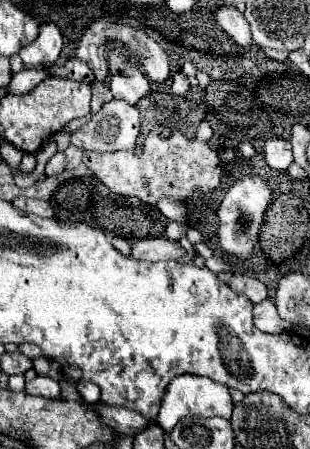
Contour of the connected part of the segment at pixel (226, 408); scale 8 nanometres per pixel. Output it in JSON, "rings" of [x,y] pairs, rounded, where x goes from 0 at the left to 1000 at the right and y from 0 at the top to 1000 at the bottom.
{"rings":[[[568,837],[548,851],[548,864],[535,873],[535,882],[523,886],[523,913],[503,931],[503,940],[529,953],[529,958],[555,958],[587,931],[600,927],[639,927],[639,931],[684,931],[684,927],[716,927],[716,931],[742,931],[748,922],[748,886],[729,860],[716,855],[690,855],[665,842],[645,837]]]}

